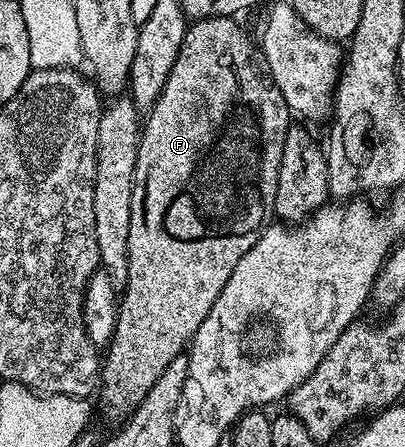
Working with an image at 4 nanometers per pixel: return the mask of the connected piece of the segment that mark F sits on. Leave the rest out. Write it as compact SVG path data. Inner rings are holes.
M235 17L198 18L189 25L186 36L182 40L182 48L178 48L178 60L174 60L174 68L170 68L170 76L166 76L166 84L158 96L158 100L147 111L142 122L140 142L136 145L136 163L132 177L132 195L130 196L130 236L128 237L128 271L126 284L118 300L116 311L116 327L112 339L108 341L102 354L98 395L100 406L108 418L127 419L138 408L138 404L154 388L154 380L166 372L170 360L179 357L191 343L192 337L198 332L202 320L214 308L214 300L226 288L226 280L238 268L238 260L254 248L260 238L260 231L265 229L270 215L273 213L274 196L278 192L278 172L282 160L282 148L286 142L286 132L290 125L290 111L286 100L282 100L282 92L268 77L265 67L258 61L258 50L248 39L243 28L236 23Z

